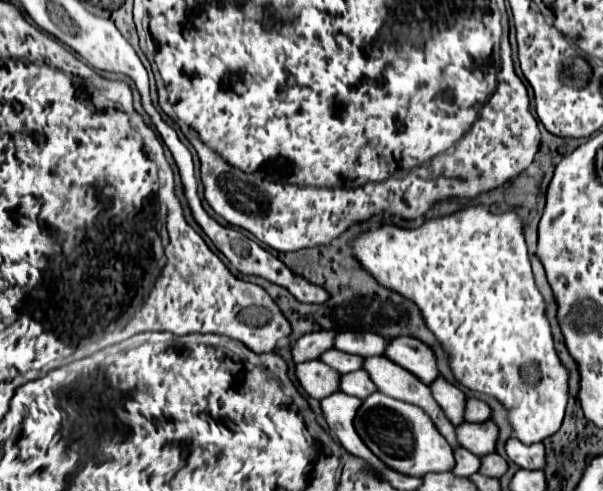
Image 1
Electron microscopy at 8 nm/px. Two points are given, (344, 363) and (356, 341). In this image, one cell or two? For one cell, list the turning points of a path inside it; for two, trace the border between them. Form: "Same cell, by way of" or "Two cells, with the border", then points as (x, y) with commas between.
Two cells, with the border (335, 348), (341, 350), (342, 352), (347, 352), (348, 354), (358, 355), (359, 357), (362, 357), (364, 359)

